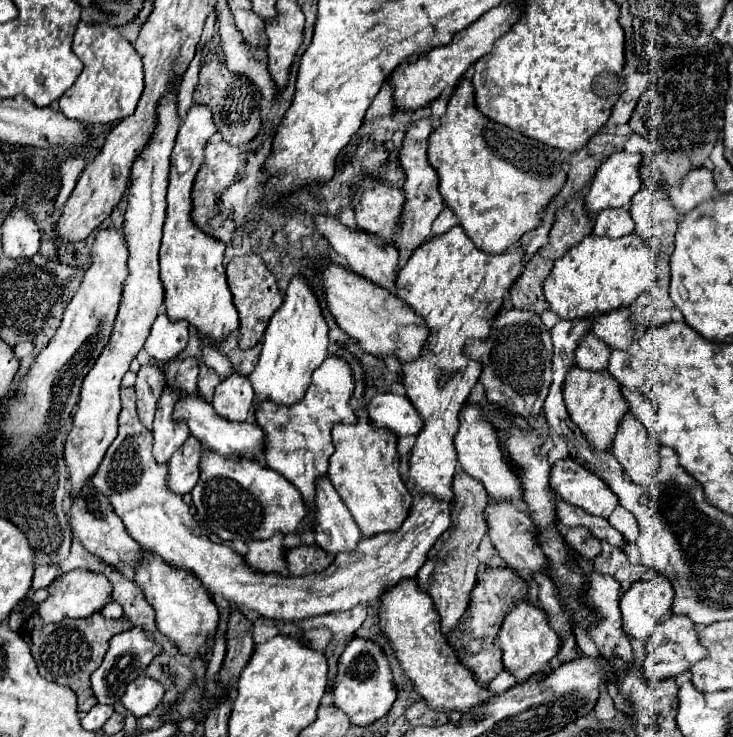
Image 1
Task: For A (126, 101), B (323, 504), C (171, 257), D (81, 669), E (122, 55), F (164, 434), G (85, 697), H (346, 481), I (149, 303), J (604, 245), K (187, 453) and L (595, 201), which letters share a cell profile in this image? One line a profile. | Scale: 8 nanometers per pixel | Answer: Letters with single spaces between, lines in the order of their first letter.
A E
B
C
D G
F
H
I
J
K
L

